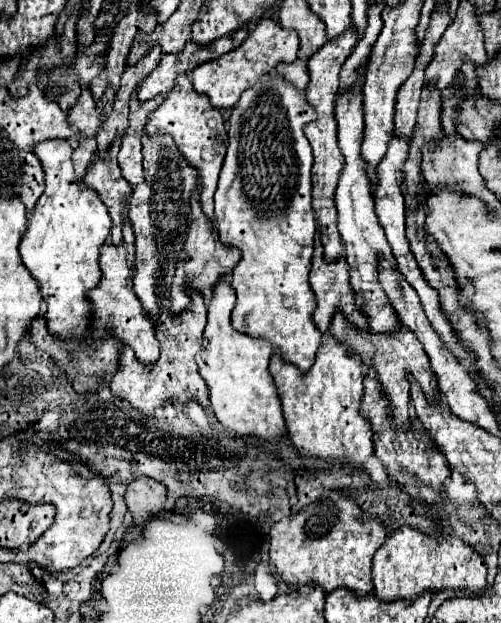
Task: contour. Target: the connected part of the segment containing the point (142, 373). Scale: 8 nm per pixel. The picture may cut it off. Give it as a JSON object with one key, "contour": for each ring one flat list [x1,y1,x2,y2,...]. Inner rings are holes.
{"contour":[[202,296,192,300,192,308,184,312,184,316,168,316,168,300,164,300,164,320,160,320,160,328,156,328,156,338,160,340,160,360,152,368,142,368,142,364,122,348,120,372,110,380,110,390,114,396,128,400,134,408,138,408,144,416,154,416,156,410,164,408,166,402,178,402,186,406,190,400,198,402,204,410,210,410,210,396,204,378,198,374,194,356,202,348,202,334,206,326,206,306]]}

